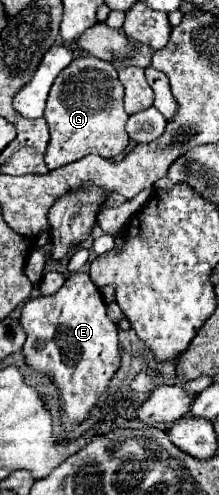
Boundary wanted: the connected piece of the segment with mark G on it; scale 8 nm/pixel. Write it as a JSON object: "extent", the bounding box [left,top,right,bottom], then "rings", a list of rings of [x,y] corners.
{"extent":[44,56,130,170],"rings":[[[96,56],[74,58],[72,64],[66,66],[54,80],[46,102],[44,118],[50,128],[46,166],[54,170],[88,154],[98,154],[102,158],[116,158],[122,154],[130,142],[126,132],[128,114],[122,108],[122,98],[124,88],[112,62]]]}

